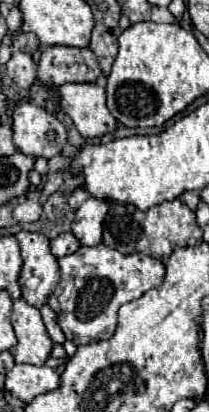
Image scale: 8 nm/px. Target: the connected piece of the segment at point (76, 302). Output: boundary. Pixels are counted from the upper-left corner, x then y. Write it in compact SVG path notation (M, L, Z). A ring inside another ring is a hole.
M104 243L96 247L80 247L72 255L60 257L58 265L60 283L50 295L48 305L58 313L58 323L66 339L76 345L110 339L120 305L158 287L160 275L164 275L164 265L158 259L144 253L120 255L116 249L104 247Z

